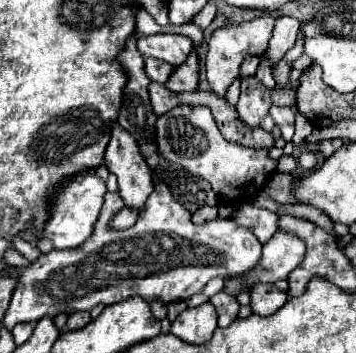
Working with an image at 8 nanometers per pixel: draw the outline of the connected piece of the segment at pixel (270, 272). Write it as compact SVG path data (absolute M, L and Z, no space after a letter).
M280 230L264 244L260 268L256 268L256 272L248 272L248 276L230 278L224 290L236 296L240 290L250 290L258 282L286 280L288 274L304 260L304 254L306 254L304 240L290 232Z

